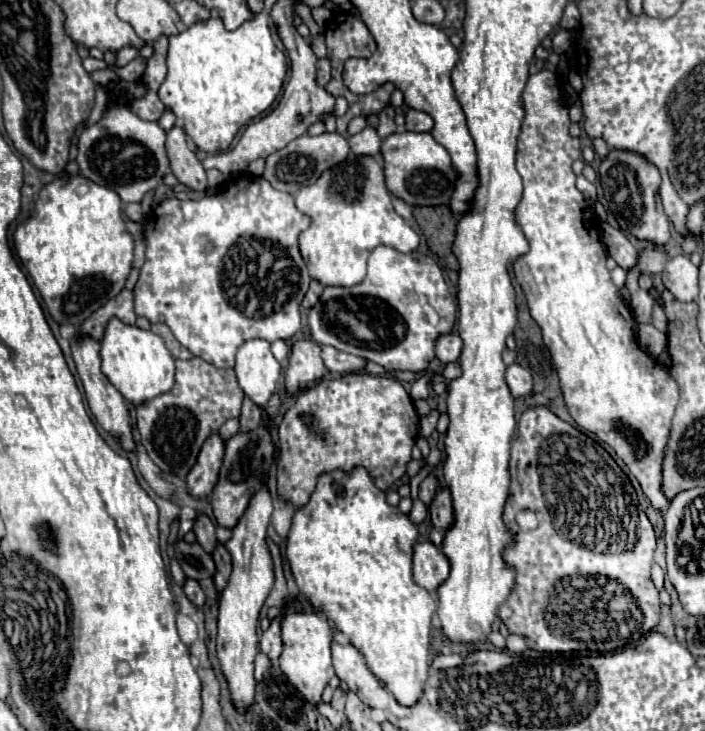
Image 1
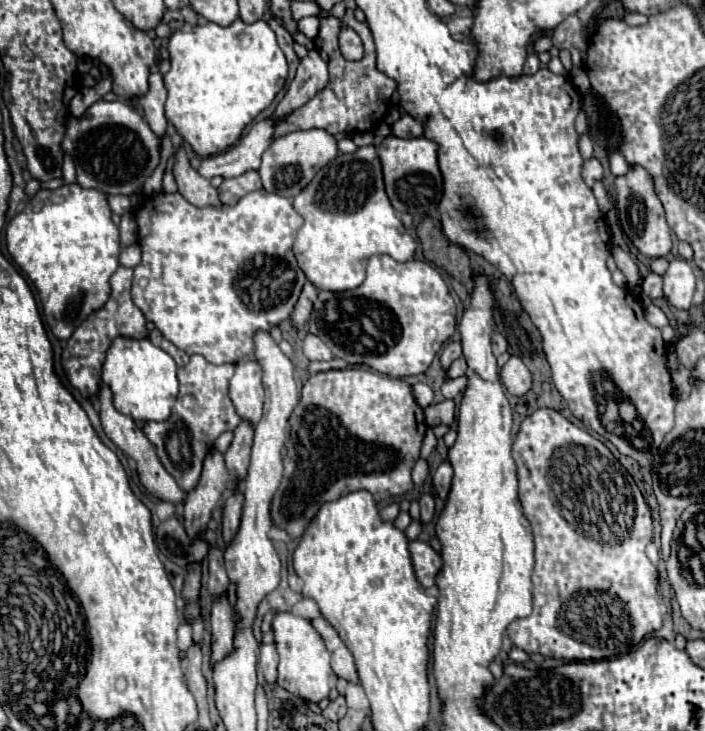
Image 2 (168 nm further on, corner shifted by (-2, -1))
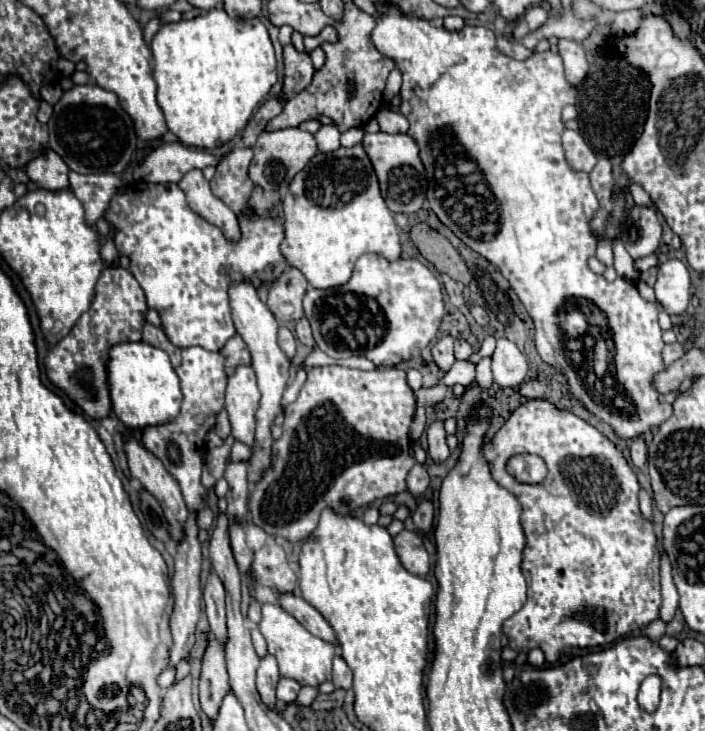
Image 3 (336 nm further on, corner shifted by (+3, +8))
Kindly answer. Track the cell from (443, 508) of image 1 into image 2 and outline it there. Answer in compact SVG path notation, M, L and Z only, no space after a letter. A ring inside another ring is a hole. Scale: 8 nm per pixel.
M448 462L440 464L438 470L436 470L434 476L432 476L432 482L434 482L434 488L436 488L440 500L446 500L446 498L448 498L448 492L450 492L450 478L452 478L452 468L450 468Z

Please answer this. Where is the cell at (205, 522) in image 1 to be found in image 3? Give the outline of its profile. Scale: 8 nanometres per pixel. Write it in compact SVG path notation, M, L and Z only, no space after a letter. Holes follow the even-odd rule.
M211 573L207 579L207 585L203 589L203 599L205 599L205 611L211 623L211 633L213 637L225 645L225 635L227 635L227 627L225 627L225 589L221 579Z

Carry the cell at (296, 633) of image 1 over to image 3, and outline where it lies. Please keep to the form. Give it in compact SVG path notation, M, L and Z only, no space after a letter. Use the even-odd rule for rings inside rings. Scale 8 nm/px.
M265 603L261 611L261 623L259 631L263 633L269 653L277 659L279 663L279 673L281 677L295 679L299 685L311 685L317 687L323 681L331 679L331 661L335 647L329 641L323 641L315 635L311 635L293 615L289 615L285 609L281 609L275 603Z

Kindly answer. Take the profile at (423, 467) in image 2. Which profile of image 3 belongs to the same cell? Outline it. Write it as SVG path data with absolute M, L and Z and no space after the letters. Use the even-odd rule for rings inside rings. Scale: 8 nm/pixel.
M415 463L413 469L409 471L409 477L407 477L407 489L411 491L413 497L421 497L429 487L429 475L425 471L423 465Z

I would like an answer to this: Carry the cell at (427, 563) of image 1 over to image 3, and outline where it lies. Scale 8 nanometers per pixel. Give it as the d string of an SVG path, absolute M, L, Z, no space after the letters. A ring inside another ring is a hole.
M403 529L393 537L395 543L395 553L401 561L401 565L413 573L413 575L427 575L429 571L429 555L423 547L421 537L415 531Z

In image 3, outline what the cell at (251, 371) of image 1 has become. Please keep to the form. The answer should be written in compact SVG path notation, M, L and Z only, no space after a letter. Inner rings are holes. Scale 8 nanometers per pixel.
M237 367L235 375L227 381L225 393L225 409L231 421L231 435L233 439L253 445L253 427L255 427L255 411L261 395L255 381L253 367Z

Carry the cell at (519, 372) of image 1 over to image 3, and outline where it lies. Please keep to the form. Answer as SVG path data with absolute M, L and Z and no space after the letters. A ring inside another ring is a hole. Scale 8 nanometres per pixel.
M497 339L495 353L491 355L493 381L501 387L517 387L527 375L527 361L515 343Z

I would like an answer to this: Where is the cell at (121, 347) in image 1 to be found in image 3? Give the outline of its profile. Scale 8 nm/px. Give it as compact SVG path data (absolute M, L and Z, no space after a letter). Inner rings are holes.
M119 343L111 347L109 353L109 389L113 401L113 413L127 427L127 431L137 431L145 427L155 427L169 423L177 417L181 405L179 377L169 363L169 355L147 343Z

